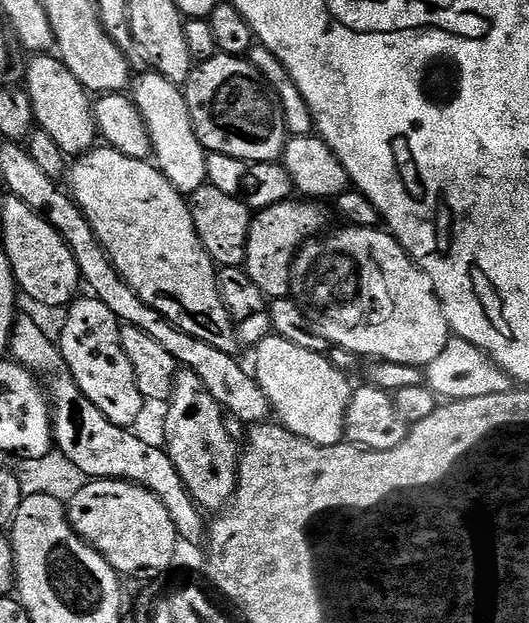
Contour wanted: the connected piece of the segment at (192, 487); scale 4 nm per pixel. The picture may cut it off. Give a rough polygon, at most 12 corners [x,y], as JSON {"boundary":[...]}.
{"boundary":[[179,368],[165,450],[198,506],[237,491],[239,448],[200,377]]}

